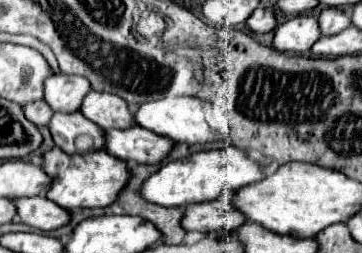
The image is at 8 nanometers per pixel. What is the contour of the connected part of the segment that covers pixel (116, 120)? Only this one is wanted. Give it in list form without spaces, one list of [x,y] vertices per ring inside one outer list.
[[[89,91],[81,103],[81,113],[101,129],[135,125],[133,113],[127,109],[127,103],[119,95],[105,91]]]

